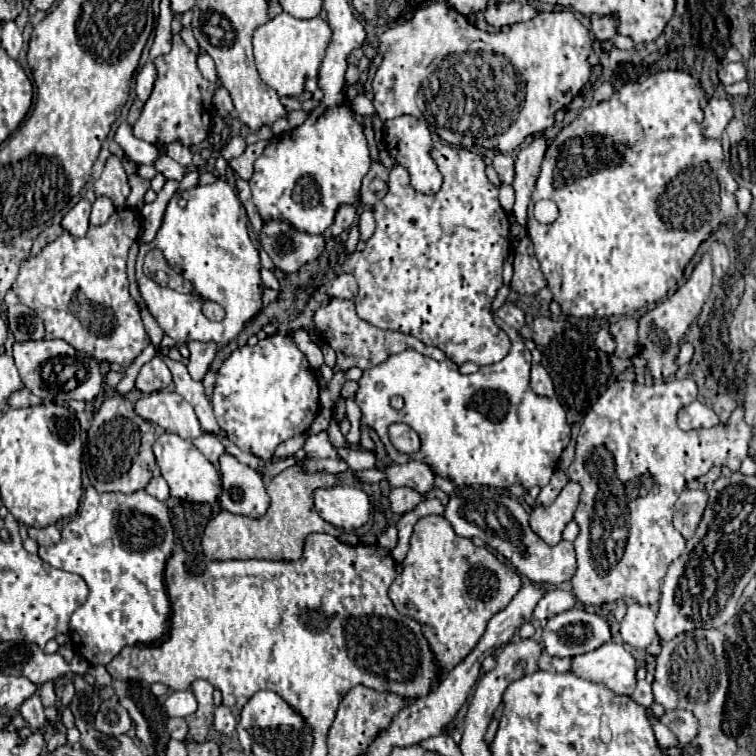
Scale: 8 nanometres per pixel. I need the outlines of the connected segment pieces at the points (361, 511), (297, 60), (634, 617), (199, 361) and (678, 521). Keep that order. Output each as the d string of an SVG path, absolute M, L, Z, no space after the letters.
M337 484L331 488L317 488L313 500L319 516L345 532L363 526L371 510L367 494L355 486Z
M287 12L277 14L267 24L259 26L253 38L255 64L261 80L277 90L279 96L301 96L305 90L305 80L317 76L329 42L331 28L323 18L315 16L309 20L297 20Z
M629 604L627 606L627 614L621 620L621 636L623 640L635 648L635 650L643 650L647 648L655 638L655 614L649 606L641 606L641 604Z
M189 342L189 374L193 380L203 380L205 372L209 370L209 364L213 362L215 358L215 352L217 352L217 344L215 342Z
M685 490L675 502L673 526L683 534L685 540L689 540L695 534L703 518L705 506L707 506L707 492L703 490Z

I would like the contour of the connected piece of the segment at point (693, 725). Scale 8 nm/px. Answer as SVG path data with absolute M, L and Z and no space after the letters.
M687 710L665 712L665 716L661 718L661 722L667 724L677 734L681 746L685 746L687 742L691 742L697 736L697 730L699 730L697 718L691 712L687 712Z

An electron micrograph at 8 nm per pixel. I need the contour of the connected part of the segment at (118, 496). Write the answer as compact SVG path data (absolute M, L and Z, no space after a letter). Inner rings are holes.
M89 488L85 490L81 522L83 522L81 528L75 524L75 518L69 524L65 524L65 528L61 530L61 542L47 548L41 546L39 556L55 568L83 576L83 580L87 582L89 598L83 606L79 606L73 612L69 624L69 636L73 640L75 652L81 654L89 664L107 666L121 652L123 646L153 644L159 642L167 632L171 606L163 586L163 572L165 572L165 562L173 550L173 526L167 506L157 498L149 496L145 490L137 490L133 494L121 494L121 492L99 494L93 488ZM93 528L101 532L99 538L91 534L83 536L83 532L91 532Z

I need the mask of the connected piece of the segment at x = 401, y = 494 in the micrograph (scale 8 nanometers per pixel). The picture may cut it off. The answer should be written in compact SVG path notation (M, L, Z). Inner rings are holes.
M392 488L389 492L390 509L396 514L405 514L421 502L421 494L411 488Z

